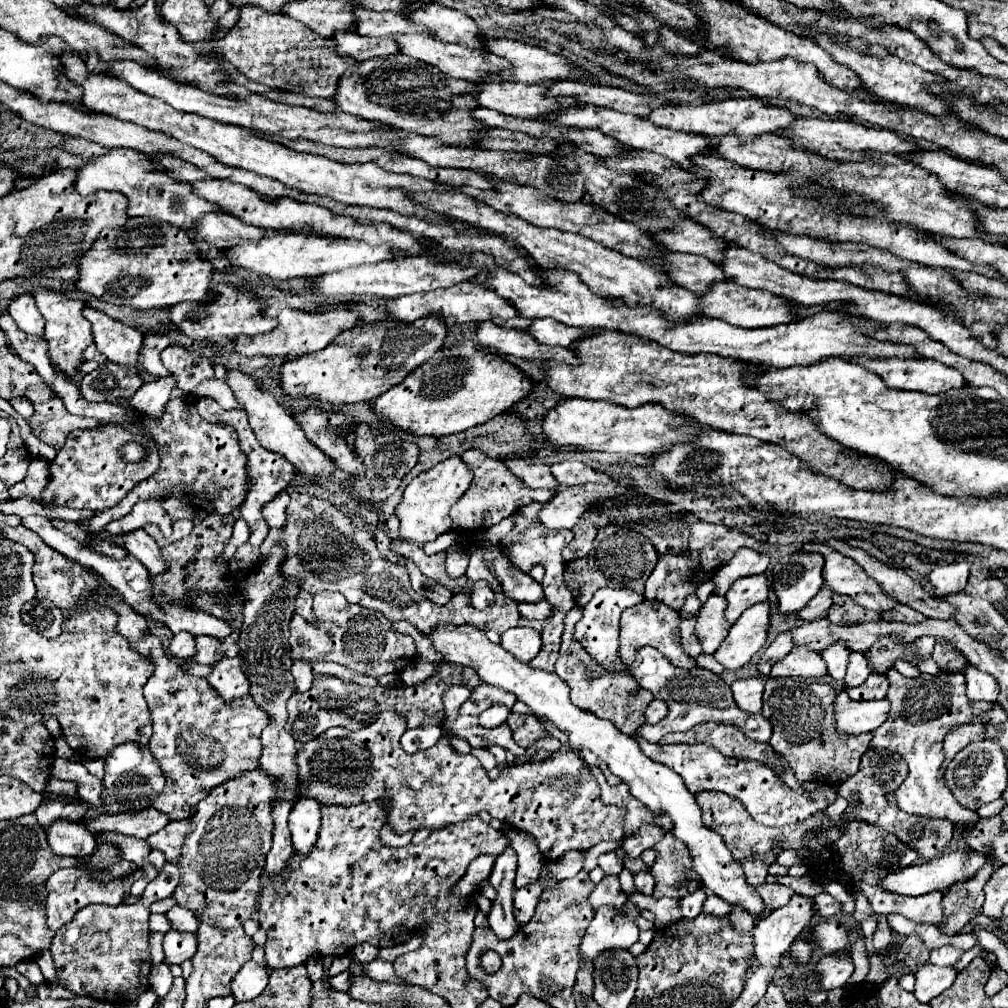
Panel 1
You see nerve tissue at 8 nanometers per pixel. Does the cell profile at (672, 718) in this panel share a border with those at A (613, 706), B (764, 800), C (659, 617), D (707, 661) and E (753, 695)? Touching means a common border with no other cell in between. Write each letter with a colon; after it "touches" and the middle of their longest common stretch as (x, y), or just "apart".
A: touches (639, 684)
B: touches (645, 738)
C: touches (663, 655)
D: touches (710, 670)
E: touches (737, 704)

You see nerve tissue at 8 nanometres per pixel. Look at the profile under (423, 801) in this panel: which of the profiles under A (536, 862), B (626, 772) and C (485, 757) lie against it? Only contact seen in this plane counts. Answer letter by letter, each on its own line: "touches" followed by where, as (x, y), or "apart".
A: touches (536, 842)
B: touches (572, 749)
C: touches (479, 761)

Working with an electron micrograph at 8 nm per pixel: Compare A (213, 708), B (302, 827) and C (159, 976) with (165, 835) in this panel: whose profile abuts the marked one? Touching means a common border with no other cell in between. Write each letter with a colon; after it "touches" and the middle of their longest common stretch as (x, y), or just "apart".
A: touches (180, 819)
B: apart
C: apart

